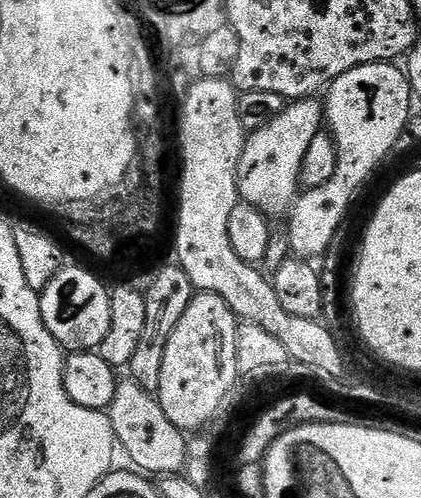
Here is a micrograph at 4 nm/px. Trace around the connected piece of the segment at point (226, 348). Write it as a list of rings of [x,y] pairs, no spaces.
[[[195,292],[180,323],[176,323],[164,351],[160,387],[156,394],[160,407],[178,429],[197,431],[223,412],[230,392],[239,384],[236,367],[236,335],[240,322],[220,295]]]

